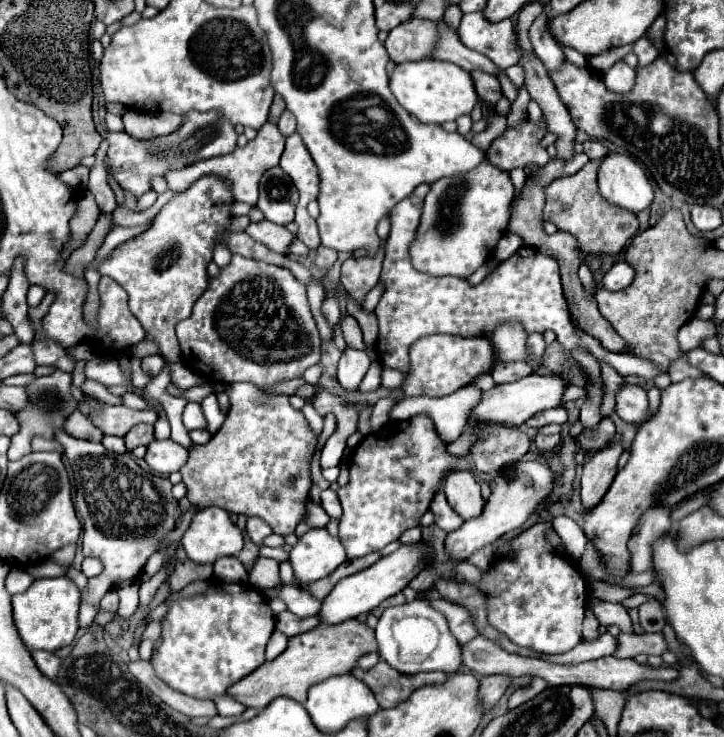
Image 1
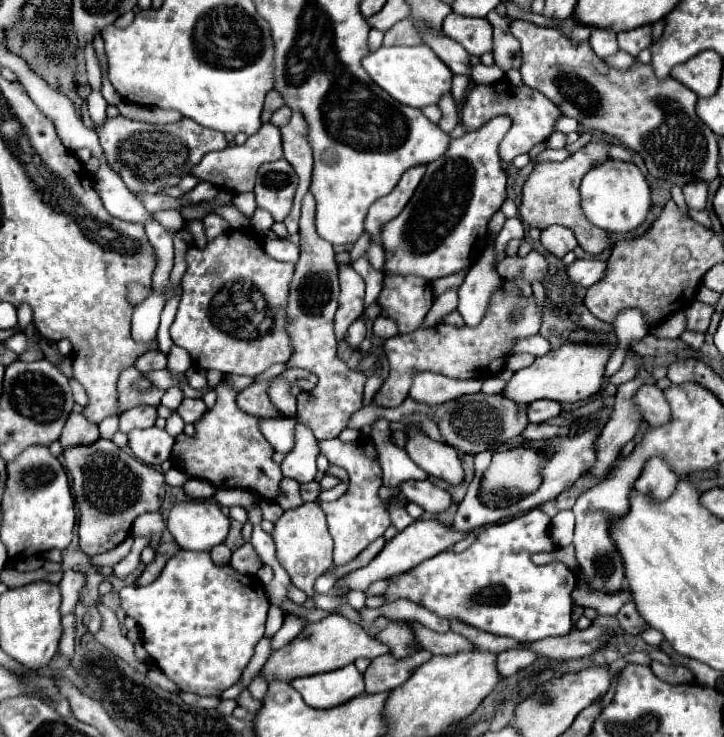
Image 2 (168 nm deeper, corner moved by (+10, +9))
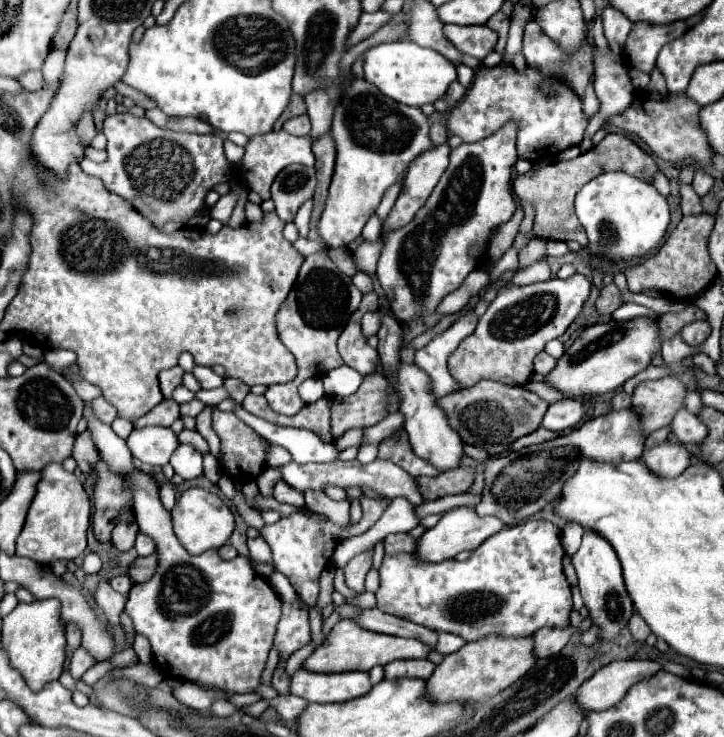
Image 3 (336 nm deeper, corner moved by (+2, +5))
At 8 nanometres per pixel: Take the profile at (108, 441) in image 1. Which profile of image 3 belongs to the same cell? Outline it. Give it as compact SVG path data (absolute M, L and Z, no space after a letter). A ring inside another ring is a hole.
M116 418L114 422L112 422L112 428L114 428L114 432L118 434L118 436L122 436L122 438L128 438L128 434L132 432L132 422L130 420L126 420L126 418Z

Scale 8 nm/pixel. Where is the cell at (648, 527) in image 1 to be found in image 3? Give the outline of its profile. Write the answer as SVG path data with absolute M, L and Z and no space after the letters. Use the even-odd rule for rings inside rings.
M666 440L662 444L646 448L642 454L642 460L654 474L676 478L692 464L692 454L684 444Z

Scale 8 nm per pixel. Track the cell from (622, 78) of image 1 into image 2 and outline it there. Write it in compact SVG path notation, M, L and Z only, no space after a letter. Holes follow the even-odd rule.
M594 28L592 36L590 36L590 46L594 50L594 54L600 60L606 60L610 56L614 56L618 52L618 42L616 42L616 34L608 32L608 30L600 30Z

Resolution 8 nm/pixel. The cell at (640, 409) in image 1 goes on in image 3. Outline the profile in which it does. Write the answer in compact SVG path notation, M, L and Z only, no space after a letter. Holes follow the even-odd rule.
M686 408L680 410L680 414L676 414L676 418L672 420L670 426L672 426L672 432L678 438L678 442L682 442L686 446L702 444L704 438L708 436L706 424L700 422L700 418L690 414Z

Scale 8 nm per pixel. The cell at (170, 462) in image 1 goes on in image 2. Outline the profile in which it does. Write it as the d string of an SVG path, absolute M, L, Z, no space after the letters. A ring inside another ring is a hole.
M156 426L146 428L146 430L132 430L128 438L130 438L128 442L130 450L144 464L160 466L172 454L174 438L166 430L160 430Z

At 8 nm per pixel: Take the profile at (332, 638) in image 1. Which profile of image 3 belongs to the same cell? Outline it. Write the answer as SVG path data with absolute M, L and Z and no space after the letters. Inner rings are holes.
M340 620L332 632L326 636L324 644L318 646L310 658L304 662L304 668L312 672L350 672L350 670L370 670L374 666L386 666L394 658L426 658L432 648L428 644L416 640L416 638L400 638L390 634L378 634L368 632L360 626L356 626L354 620Z

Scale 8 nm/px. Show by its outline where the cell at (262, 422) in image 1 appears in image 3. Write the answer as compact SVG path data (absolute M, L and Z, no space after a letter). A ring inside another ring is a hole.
M212 406L212 420L214 430L218 432L222 440L222 454L220 454L220 468L226 476L232 480L244 480L244 476L256 476L266 468L266 442L242 420L236 418L234 412L222 412L216 406Z

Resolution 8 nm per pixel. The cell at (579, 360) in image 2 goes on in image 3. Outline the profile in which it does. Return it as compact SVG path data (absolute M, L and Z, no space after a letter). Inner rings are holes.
M634 318L628 322L604 322L586 328L572 346L558 360L556 368L550 376L546 376L548 384L578 396L590 394L606 394L620 388L628 378L646 370L652 358L660 352L660 326L656 318Z

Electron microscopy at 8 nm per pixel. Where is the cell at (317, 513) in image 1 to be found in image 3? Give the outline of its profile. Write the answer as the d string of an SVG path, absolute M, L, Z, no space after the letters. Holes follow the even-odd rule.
M280 480L274 484L272 496L278 502L286 502L286 504L292 504L292 506L304 506L304 494L300 494L298 490L292 490L286 482L280 482Z

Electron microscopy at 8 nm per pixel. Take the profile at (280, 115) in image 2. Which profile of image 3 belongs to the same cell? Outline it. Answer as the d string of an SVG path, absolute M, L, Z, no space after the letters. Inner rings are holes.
M304 114L304 116L296 116L296 118L292 118L292 120L288 120L286 124L284 124L284 130L288 132L288 134L292 134L292 136L308 136L310 134L310 118Z

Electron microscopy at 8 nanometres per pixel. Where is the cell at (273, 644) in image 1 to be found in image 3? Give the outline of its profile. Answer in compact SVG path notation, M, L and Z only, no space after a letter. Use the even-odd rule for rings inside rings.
M174 682L172 684L172 694L176 696L176 700L180 700L182 704L186 704L188 708L198 711L210 709L210 704L216 698L216 692L212 690L202 690L196 684L190 682Z

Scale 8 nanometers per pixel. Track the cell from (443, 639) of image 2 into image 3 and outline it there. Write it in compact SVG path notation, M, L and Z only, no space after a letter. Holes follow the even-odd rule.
M360 608L358 616L354 618L354 622L366 630L372 632L382 632L382 634L392 634L392 636L408 636L408 638L418 638L428 646L436 646L436 638L438 634L434 630L428 630L424 626L416 626L414 622L402 620L398 616L392 614L384 614L378 608Z

